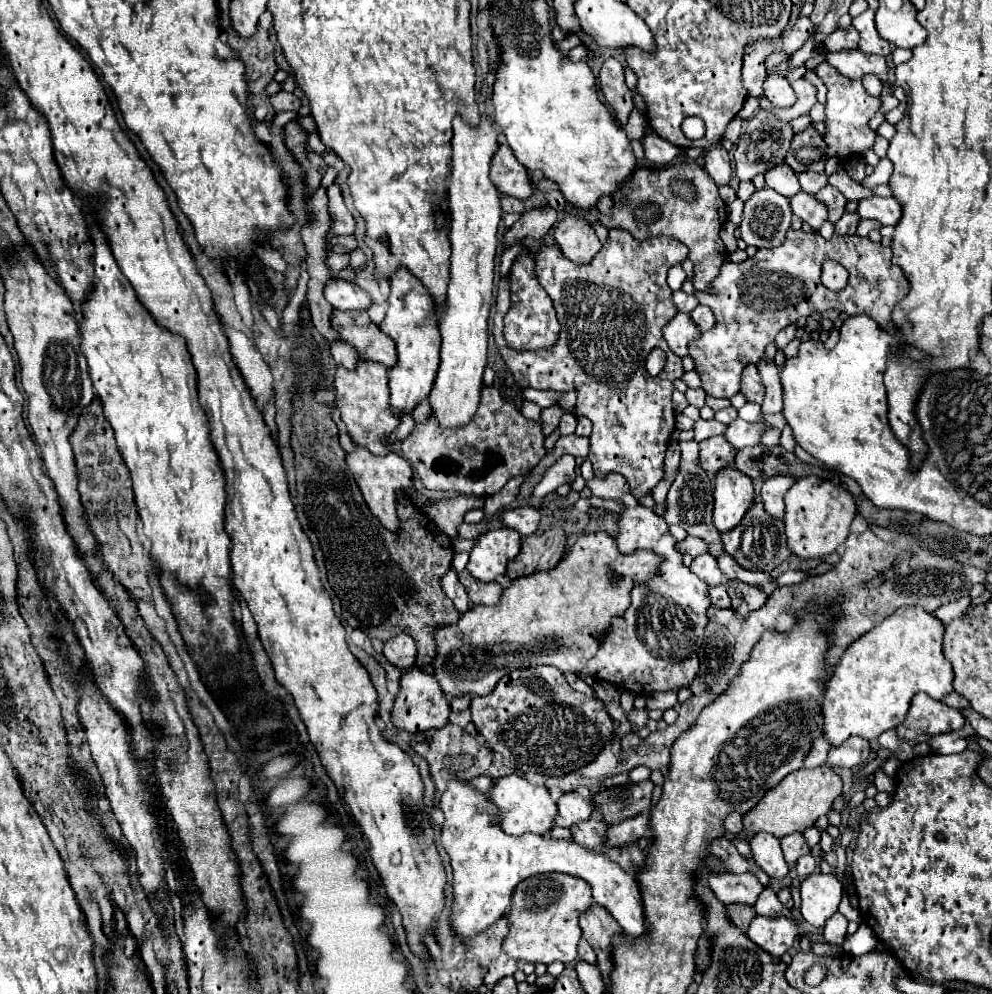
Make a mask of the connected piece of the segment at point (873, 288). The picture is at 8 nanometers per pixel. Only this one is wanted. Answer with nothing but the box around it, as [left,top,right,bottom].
[689,230,907,398]

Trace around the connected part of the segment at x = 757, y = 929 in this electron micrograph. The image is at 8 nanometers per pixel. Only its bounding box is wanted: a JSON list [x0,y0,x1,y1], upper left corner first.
[747,914,799,958]

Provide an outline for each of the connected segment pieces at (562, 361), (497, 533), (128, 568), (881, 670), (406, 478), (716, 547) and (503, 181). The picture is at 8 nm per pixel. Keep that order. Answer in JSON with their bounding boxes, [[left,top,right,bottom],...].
[[493,230,687,498],[467,528,521,582],[69,400,151,600],[823,606,953,746],[345,450,413,530],[667,442,723,556],[491,146,533,198]]

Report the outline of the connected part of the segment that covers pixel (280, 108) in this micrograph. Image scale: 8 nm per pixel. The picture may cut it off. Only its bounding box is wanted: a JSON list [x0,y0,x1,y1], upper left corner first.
[269,92,301,112]

